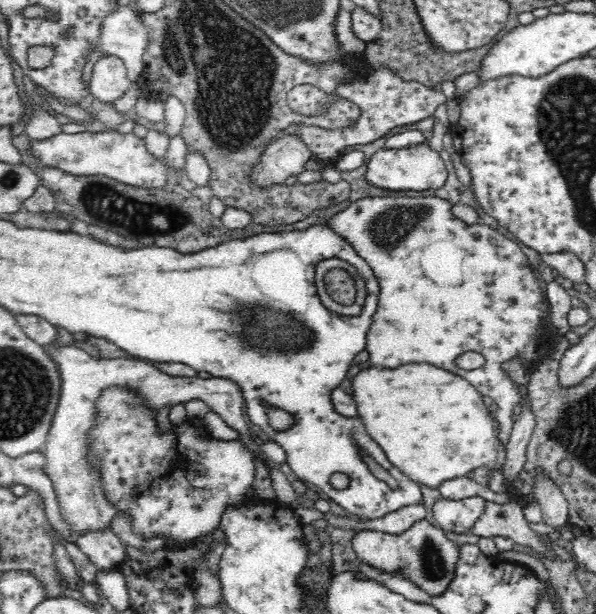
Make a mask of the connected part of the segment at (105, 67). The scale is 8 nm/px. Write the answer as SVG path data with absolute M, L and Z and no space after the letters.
M104 54L93 65L90 93L92 98L105 104L114 104L120 100L128 88L132 86L132 80L128 77L125 64L117 56Z

